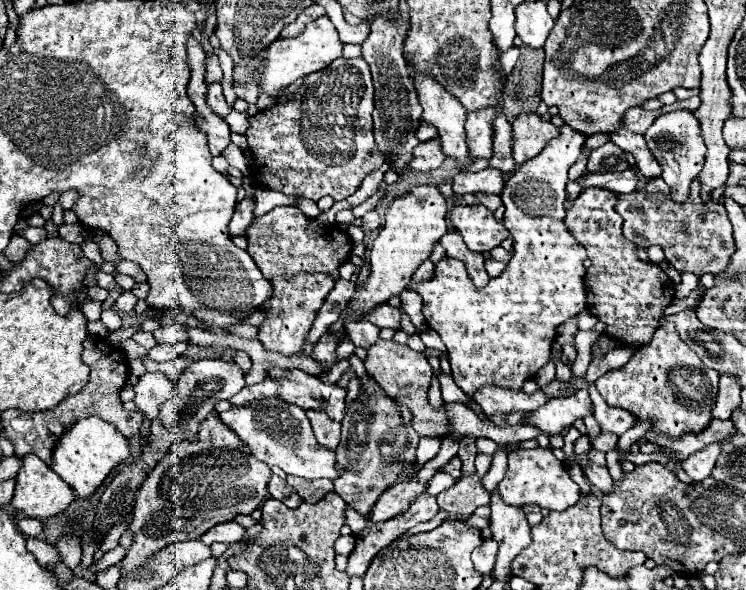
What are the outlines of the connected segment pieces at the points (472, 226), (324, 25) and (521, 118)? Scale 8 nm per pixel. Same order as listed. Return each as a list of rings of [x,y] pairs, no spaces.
[[[454,206],[450,222],[472,252],[490,252],[510,236],[506,226],[484,206]]]
[[[322,16],[306,26],[306,30],[296,38],[276,38],[260,56],[260,64],[264,64],[264,78],[260,80],[260,92],[276,98],[280,90],[288,88],[294,80],[304,78],[312,72],[326,68],[332,60],[342,56],[342,42],[338,38],[336,28],[332,26],[328,16]]]
[[[518,114],[512,122],[512,150],[516,164],[522,164],[542,152],[542,148],[560,134],[560,130],[538,114]]]

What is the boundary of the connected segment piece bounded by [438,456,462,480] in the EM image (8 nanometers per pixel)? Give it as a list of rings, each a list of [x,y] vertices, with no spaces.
[[[454,456],[452,460],[448,460],[448,464],[438,468],[438,472],[446,472],[446,474],[450,474],[450,476],[454,476],[458,480],[462,476],[462,460],[458,456]]]

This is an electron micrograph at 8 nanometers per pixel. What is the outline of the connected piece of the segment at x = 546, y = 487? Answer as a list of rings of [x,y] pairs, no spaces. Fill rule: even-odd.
[[[550,448],[516,450],[508,454],[508,472],[504,480],[498,484],[498,488],[502,500],[512,506],[538,504],[540,508],[548,508],[548,510],[566,510],[580,500],[578,484],[568,476],[564,464],[556,460]]]

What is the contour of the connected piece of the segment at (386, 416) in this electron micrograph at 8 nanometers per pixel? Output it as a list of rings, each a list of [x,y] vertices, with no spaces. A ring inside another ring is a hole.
[[[358,356],[350,358],[350,366],[356,372],[356,376],[362,382],[362,388],[358,398],[346,408],[346,416],[342,420],[342,432],[344,432],[344,440],[340,444],[344,444],[344,472],[338,480],[334,480],[334,488],[336,494],[354,510],[358,510],[360,514],[364,514],[368,518],[374,502],[378,500],[378,496],[392,486],[392,480],[396,478],[396,470],[400,470],[404,466],[404,462],[412,460],[416,456],[416,448],[418,448],[418,434],[414,432],[412,426],[408,426],[402,420],[400,414],[400,406],[380,388],[380,384],[376,384],[376,380],[372,380],[364,368],[364,362]]]

